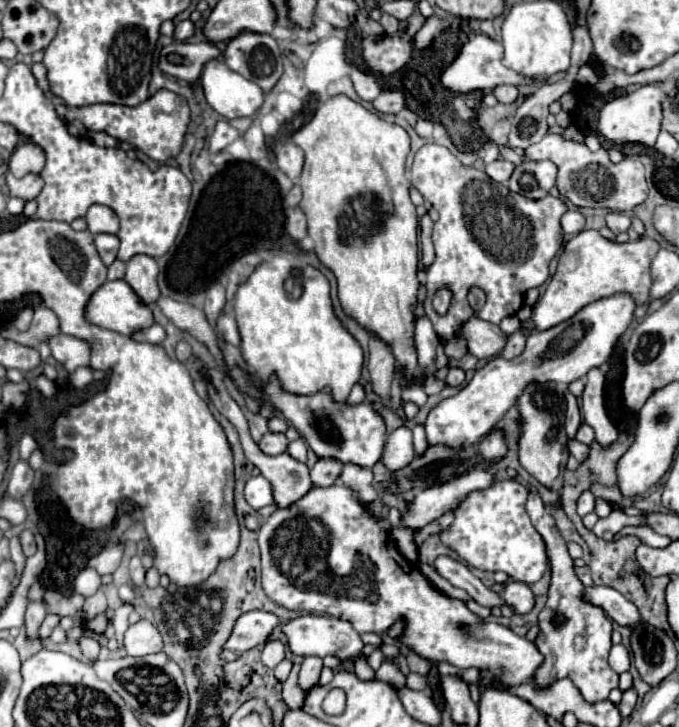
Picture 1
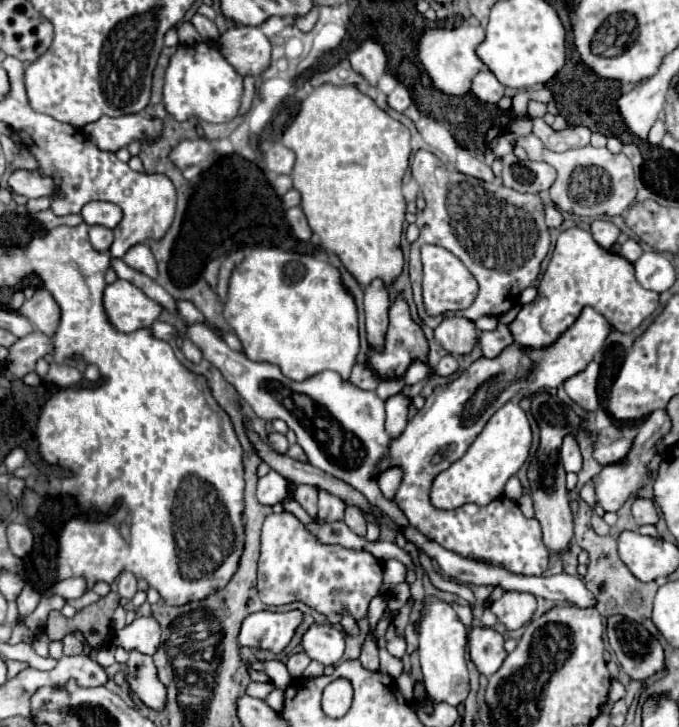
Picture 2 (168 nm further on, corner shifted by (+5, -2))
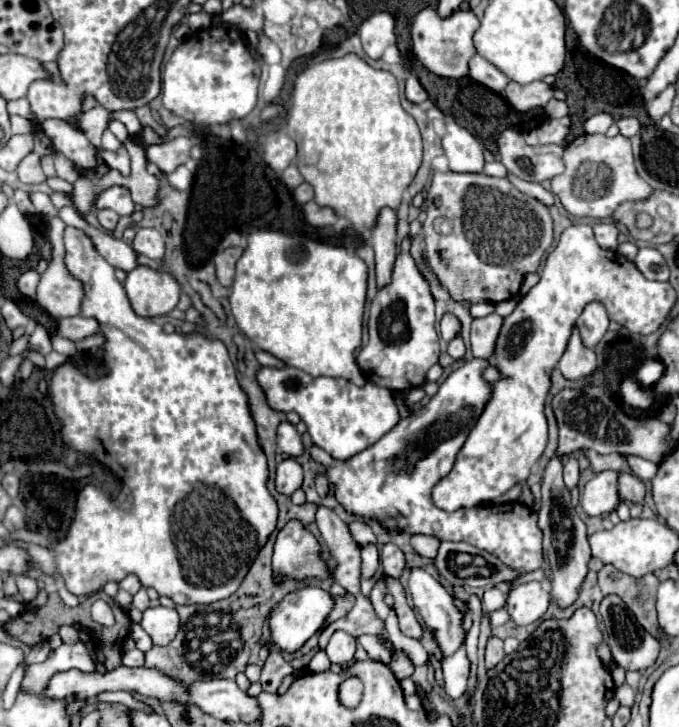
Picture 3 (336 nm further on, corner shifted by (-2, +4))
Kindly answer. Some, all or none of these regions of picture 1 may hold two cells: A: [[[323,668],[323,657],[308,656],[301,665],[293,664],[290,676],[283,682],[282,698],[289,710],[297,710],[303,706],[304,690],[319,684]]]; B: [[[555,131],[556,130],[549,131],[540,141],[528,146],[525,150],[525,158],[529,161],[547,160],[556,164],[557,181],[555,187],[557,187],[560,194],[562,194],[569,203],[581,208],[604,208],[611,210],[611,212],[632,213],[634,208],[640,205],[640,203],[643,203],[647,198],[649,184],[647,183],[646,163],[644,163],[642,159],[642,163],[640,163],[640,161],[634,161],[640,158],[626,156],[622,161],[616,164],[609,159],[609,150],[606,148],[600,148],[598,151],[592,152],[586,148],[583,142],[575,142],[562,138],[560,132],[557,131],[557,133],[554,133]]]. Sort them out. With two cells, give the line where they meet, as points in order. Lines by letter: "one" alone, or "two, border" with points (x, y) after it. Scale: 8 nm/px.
A: two, border (301, 665), (298, 671), (298, 685), (303, 690)
B: one

